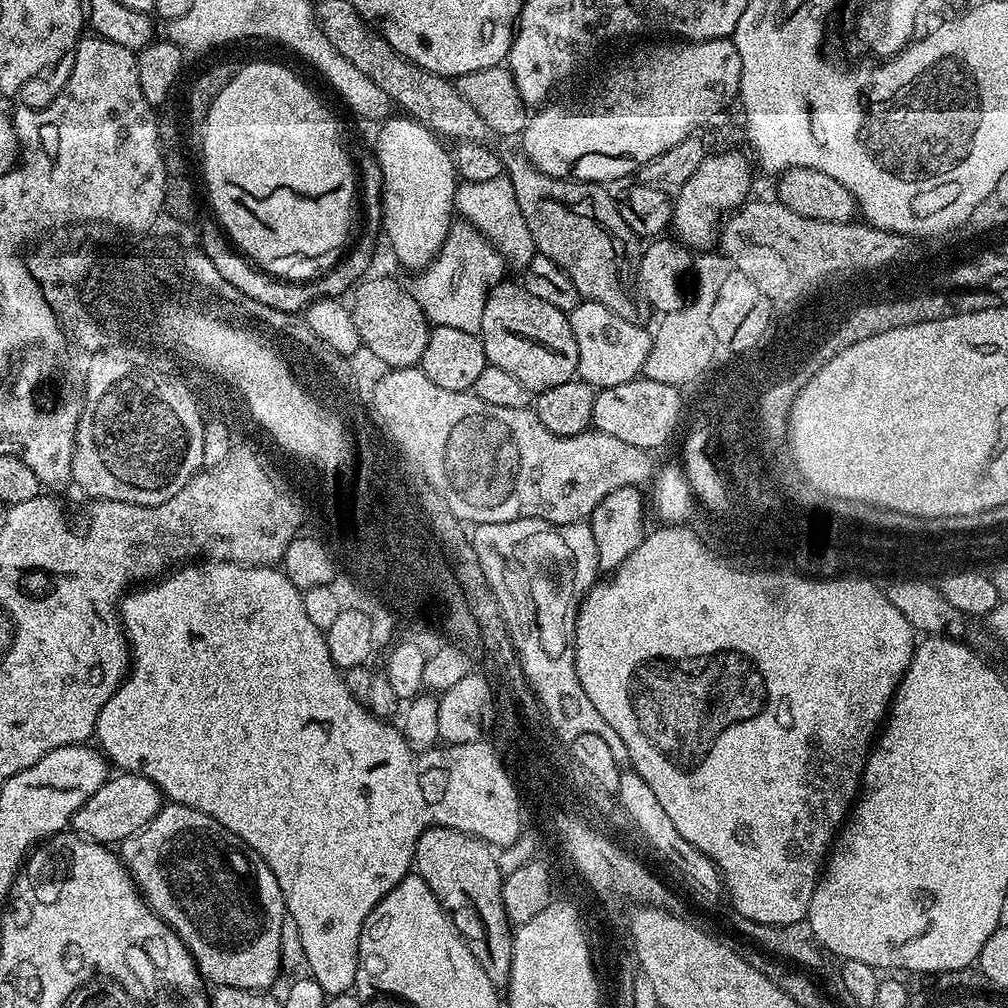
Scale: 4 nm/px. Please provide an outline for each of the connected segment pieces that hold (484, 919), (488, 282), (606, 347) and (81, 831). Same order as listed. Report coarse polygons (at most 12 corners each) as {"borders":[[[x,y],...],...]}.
{"borders":[[[425,828],[414,872],[497,990],[514,928],[493,845]],[[456,222],[410,291],[429,321],[479,336],[504,257]],[[593,300],[567,313],[576,376],[599,390],[643,373],[652,336]],[[113,775],[74,813],[71,831],[111,845],[142,831],[160,787]]]}

